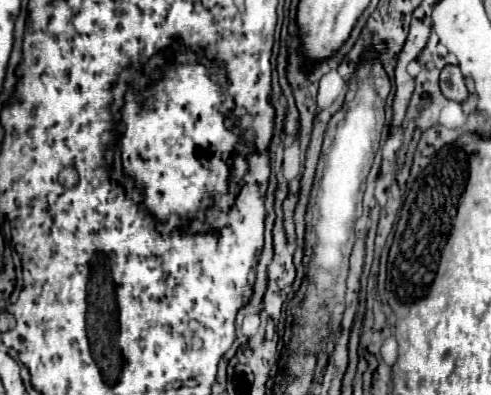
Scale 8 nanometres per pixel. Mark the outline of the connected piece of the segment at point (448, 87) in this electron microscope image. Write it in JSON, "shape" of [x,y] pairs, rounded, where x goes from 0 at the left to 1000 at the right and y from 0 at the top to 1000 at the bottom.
{"shape":[[[906,167],[898,177],[898,233],[927,258],[943,258],[951,248],[951,218],[943,203],[943,187],[935,177],[935,167]]]}

